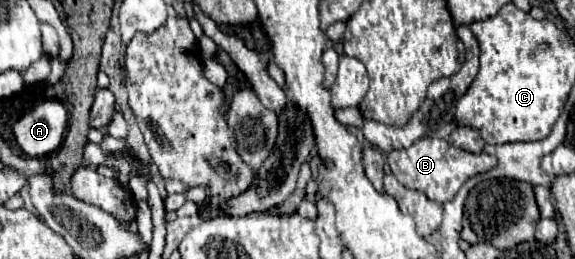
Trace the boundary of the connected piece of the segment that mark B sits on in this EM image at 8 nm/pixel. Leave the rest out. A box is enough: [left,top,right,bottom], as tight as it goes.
[388,137,496,203]

